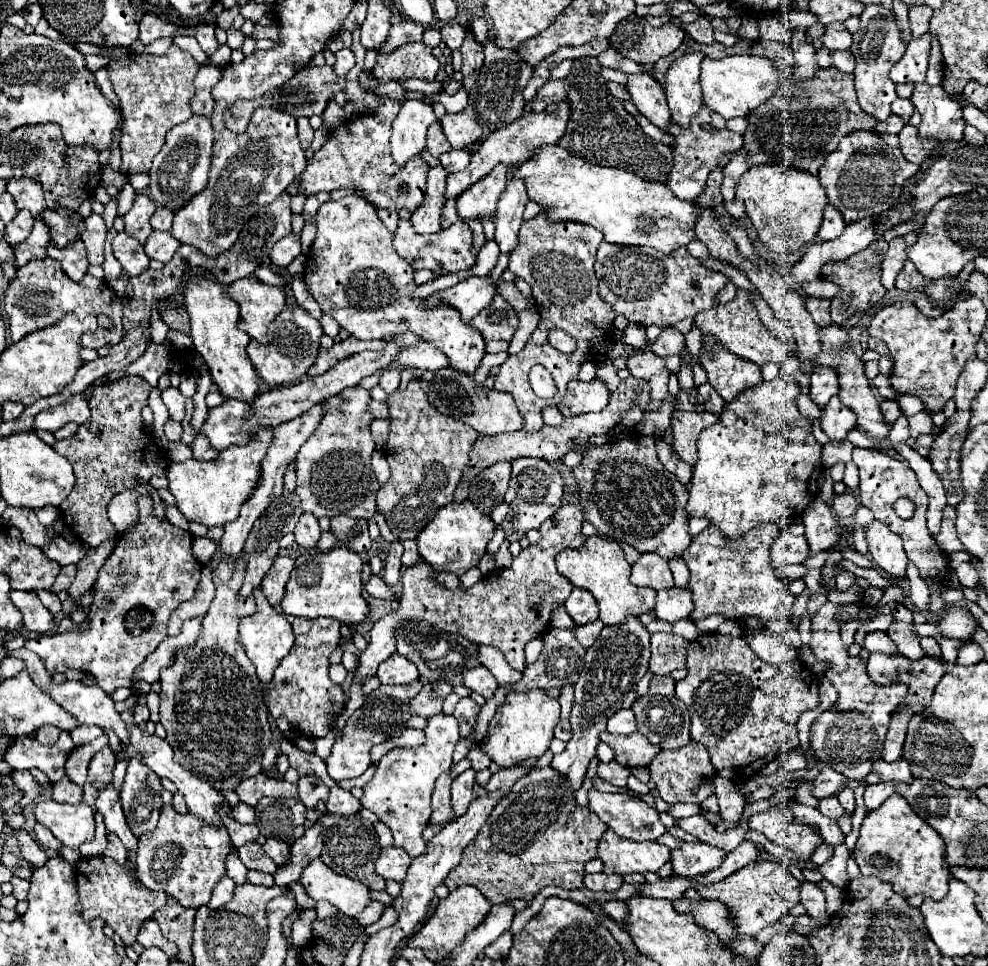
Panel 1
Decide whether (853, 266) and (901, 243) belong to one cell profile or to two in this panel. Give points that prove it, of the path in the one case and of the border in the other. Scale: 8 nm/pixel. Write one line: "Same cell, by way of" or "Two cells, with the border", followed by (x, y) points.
Two cells, with the border (887, 290), (885, 290), (885, 287), (882, 285), (881, 282), (881, 260), (884, 258), (885, 252), (889, 249), (889, 243)

